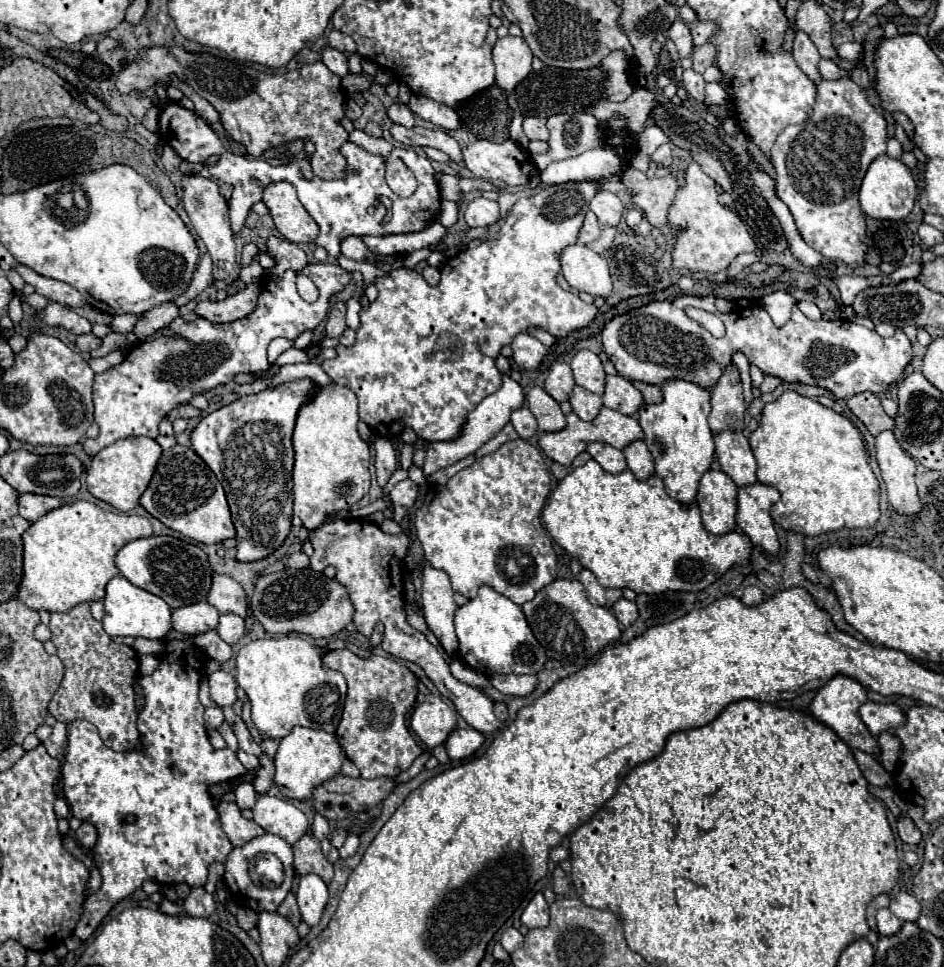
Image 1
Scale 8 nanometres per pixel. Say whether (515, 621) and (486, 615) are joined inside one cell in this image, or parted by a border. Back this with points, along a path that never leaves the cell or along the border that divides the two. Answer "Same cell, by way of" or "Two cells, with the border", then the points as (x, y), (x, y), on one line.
Same cell, by way of (501, 621)

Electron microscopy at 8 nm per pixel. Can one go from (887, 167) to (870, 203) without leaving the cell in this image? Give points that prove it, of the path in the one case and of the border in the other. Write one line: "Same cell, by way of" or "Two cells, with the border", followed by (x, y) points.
Same cell, by way of (868, 194)

